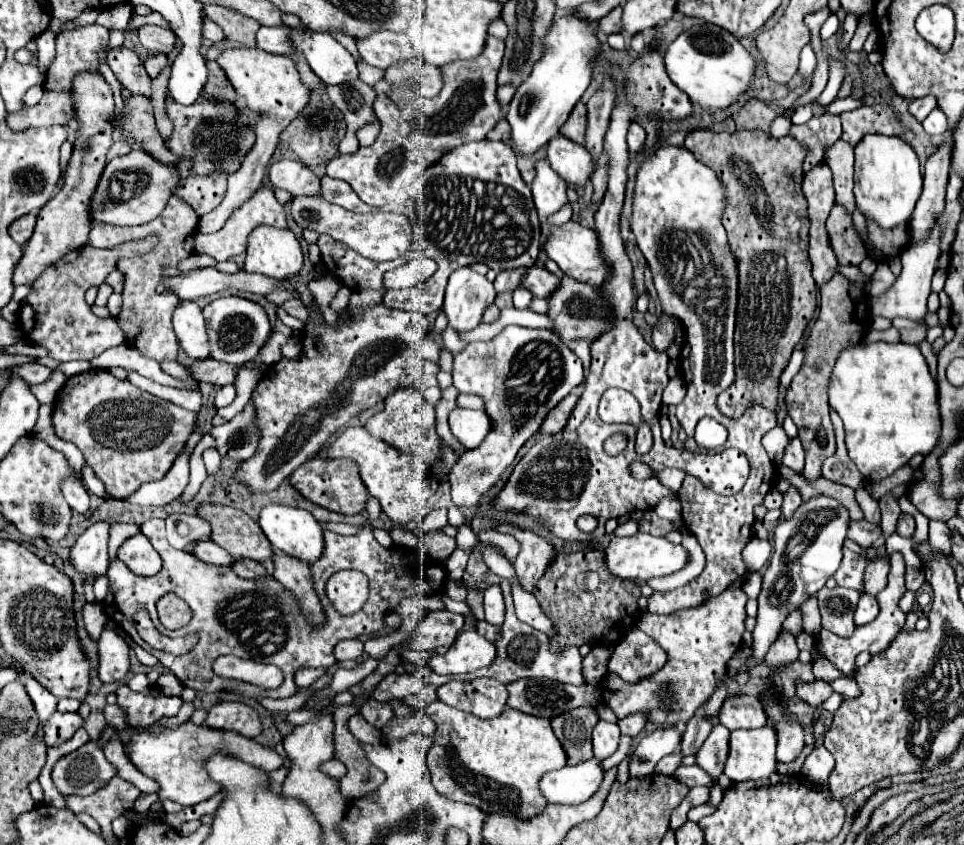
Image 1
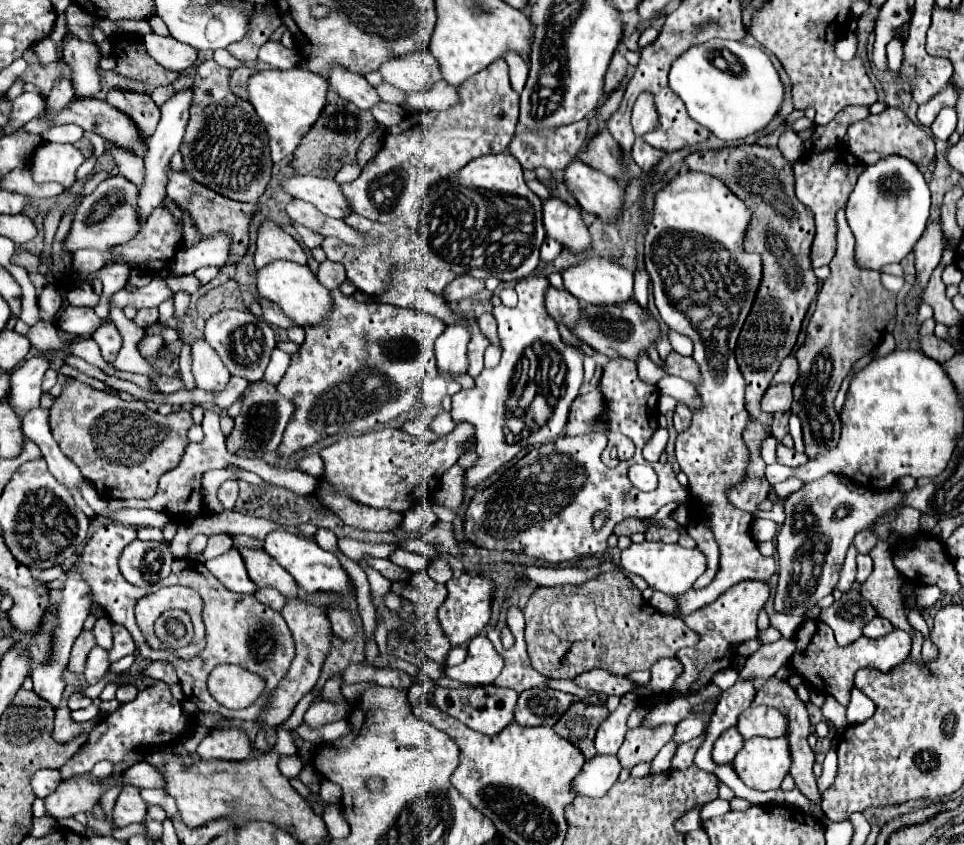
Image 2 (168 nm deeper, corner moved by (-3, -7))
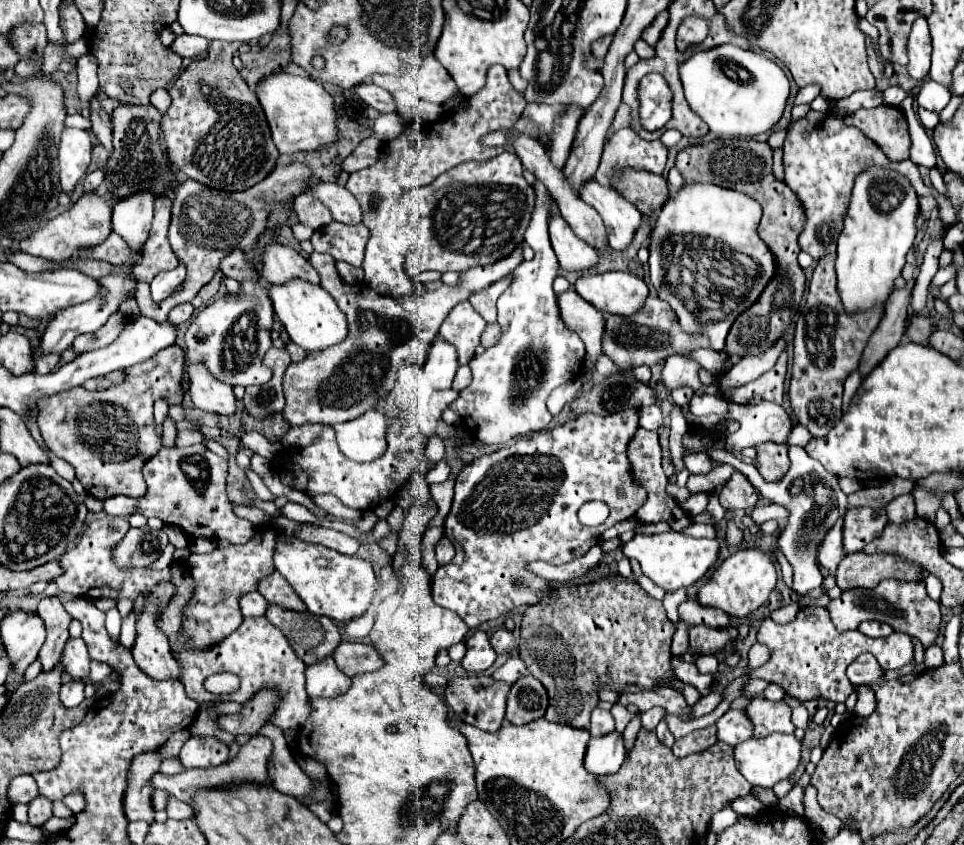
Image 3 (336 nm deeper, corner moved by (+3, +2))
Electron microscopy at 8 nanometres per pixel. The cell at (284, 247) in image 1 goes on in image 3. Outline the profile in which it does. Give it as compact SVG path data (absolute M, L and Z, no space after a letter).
M294 279L286 285L270 285L270 299L274 303L278 319L290 335L290 341L294 341L304 351L322 351L326 347L342 343L348 335L346 315L340 311L330 293L326 293L320 285L312 285L302 279Z

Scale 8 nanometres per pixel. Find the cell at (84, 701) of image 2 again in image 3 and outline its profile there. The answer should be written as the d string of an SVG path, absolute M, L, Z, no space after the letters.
M70 681L64 683L60 689L60 701L64 707L76 707L84 701L84 683L82 681Z

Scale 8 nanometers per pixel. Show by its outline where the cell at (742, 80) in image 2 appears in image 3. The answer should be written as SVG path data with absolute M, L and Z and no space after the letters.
M720 45L710 51L696 51L682 67L680 67L680 79L684 85L686 101L690 103L692 111L702 117L702 121L708 125L712 133L718 137L754 137L760 133L770 131L782 117L788 95L790 95L790 83L784 75L784 71L764 57L762 53L756 53L752 49L744 51L734 45Z

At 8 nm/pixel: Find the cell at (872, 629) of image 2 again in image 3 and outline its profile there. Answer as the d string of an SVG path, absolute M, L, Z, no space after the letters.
M864 621L860 623L858 631L862 631L866 637L888 637L890 633L894 633L894 629L886 623L878 623L878 621Z

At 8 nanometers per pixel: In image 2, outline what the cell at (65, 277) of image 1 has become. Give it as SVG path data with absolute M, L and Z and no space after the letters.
M112 321L103 323L92 334L92 340L100 346L102 358L106 362L114 362L116 360L116 354L122 348L122 336L120 336L120 332L116 330L116 326Z

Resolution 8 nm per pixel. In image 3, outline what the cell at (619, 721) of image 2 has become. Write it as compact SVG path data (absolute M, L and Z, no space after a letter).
M596 707L592 711L592 717L590 717L590 735L592 737L602 737L602 735L608 735L614 731L614 719L612 719L612 713L610 711L604 711L600 707Z

